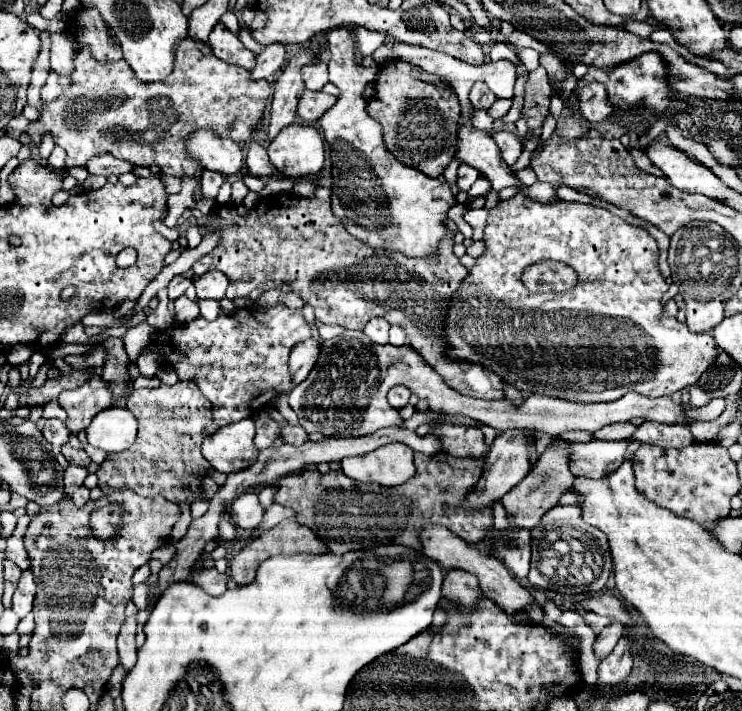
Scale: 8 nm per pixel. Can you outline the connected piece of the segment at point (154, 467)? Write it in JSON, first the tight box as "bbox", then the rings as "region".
{"bbox":[96,381,218,505],"region":[[[178,381],[172,387],[160,385],[158,389],[138,389],[130,395],[130,399],[126,401],[126,407],[138,419],[138,437],[130,449],[122,451],[122,453],[110,453],[104,459],[104,463],[100,465],[100,469],[96,471],[98,487],[102,489],[102,493],[108,495],[112,491],[122,491],[126,487],[126,489],[136,491],[142,497],[162,495],[172,503],[184,501],[188,505],[196,497],[204,497],[200,491],[200,483],[208,475],[210,463],[202,457],[200,445],[202,445],[204,437],[212,435],[218,427],[214,427],[214,421],[210,419],[208,399],[198,391],[196,383],[194,381]]]}

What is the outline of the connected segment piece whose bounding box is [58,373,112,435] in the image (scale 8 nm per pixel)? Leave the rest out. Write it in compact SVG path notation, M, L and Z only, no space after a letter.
M94 373L86 385L74 391L62 391L58 403L68 413L68 421L66 421L68 431L76 435L84 431L100 411L112 405L112 395L106 383L102 381L102 377Z

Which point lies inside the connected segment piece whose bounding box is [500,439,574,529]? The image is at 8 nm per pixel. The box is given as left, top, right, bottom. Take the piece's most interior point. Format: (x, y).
(539, 491)

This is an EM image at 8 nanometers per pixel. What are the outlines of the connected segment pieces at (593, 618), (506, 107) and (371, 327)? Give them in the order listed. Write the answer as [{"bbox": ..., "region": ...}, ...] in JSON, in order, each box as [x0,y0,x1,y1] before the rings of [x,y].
[{"bbox":[586,613,610,633],"region":[[[586,613],[586,623],[594,629],[594,633],[600,633],[600,631],[610,623],[610,619],[600,617],[600,615],[596,615],[596,613]]]},{"bbox":[488,99,512,119],"region":[[[496,99],[496,103],[488,109],[488,113],[492,119],[502,119],[510,111],[510,107],[512,107],[512,99]]]},{"bbox":[364,317,390,345],"region":[[[374,317],[366,323],[364,327],[364,333],[378,345],[386,345],[388,343],[388,329],[390,329],[390,323],[384,319],[384,317]]]}]

